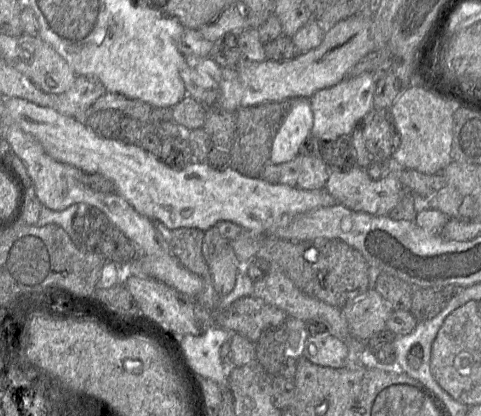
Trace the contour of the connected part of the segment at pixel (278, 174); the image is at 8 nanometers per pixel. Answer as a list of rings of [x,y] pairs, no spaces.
[[[298,155],[289,162],[267,163],[259,177],[267,182],[285,184],[303,190],[324,189],[329,169],[320,157]]]

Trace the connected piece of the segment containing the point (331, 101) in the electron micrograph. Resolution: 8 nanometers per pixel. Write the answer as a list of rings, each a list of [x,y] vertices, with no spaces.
[[[363,73],[356,77],[346,77],[338,84],[314,93],[309,98],[313,112],[310,135],[325,141],[350,136],[355,126],[373,109],[374,94],[380,76],[382,75]]]

